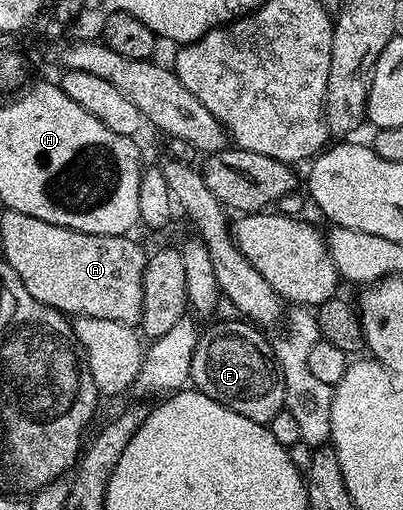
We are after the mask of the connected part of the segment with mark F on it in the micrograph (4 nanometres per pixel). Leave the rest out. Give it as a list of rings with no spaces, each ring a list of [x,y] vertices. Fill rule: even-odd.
[[[243,318],[215,324],[195,342],[190,383],[194,391],[203,392],[218,404],[264,426],[284,411],[286,390],[283,376],[277,370],[273,344],[262,336],[256,325]]]

